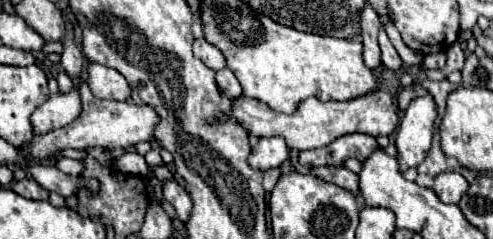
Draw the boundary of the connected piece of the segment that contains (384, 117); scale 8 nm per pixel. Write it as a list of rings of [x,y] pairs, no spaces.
[[[376,90],[366,96],[346,100],[346,102],[320,102],[316,98],[304,100],[294,114],[282,114],[274,112],[268,104],[262,104],[260,100],[240,96],[234,100],[232,116],[238,118],[238,122],[252,134],[252,136],[282,136],[288,144],[288,148],[296,150],[312,150],[326,146],[334,142],[338,136],[362,132],[368,136],[390,136],[398,128],[398,112],[396,104],[390,94]]]

